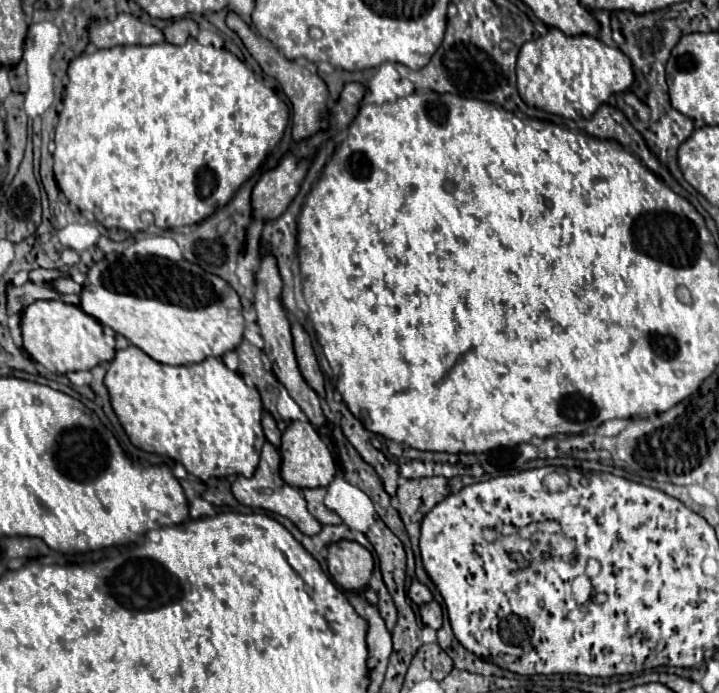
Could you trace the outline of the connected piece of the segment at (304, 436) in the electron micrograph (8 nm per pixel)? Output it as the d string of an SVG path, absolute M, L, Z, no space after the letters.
M292 421L284 435L282 435L282 479L298 489L308 489L308 487L326 487L332 483L336 475L336 463L332 459L332 453L328 445L322 441L322 437L316 433L316 429L308 421Z

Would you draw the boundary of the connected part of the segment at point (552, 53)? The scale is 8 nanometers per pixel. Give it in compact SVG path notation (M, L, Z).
M550 29L544 37L528 41L518 53L518 93L530 107L566 117L590 119L612 95L626 91L634 81L632 61L616 47L604 45L592 35L564 35Z

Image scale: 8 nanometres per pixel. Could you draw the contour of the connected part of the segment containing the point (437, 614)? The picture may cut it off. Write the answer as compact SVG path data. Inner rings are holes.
M430 601L426 605L420 607L420 617L422 623L432 627L432 629L440 629L442 627L442 607L438 601Z

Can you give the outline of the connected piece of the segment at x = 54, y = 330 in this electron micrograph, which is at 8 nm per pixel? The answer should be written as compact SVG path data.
M34 301L32 305L28 305L22 313L22 337L24 349L30 353L30 357L54 373L92 369L100 363L110 363L116 353L116 341L112 333L106 331L94 317L86 315L80 307L74 307L64 301Z

